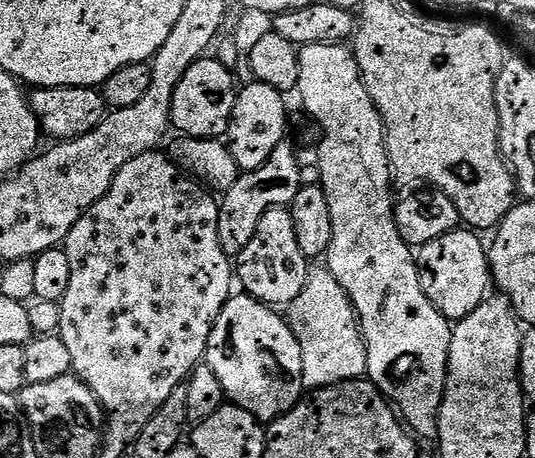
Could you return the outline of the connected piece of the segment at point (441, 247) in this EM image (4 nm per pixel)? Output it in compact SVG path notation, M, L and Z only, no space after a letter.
M458 229L443 237L435 237L423 245L415 255L419 285L427 293L427 301L445 319L456 321L465 319L491 291L491 272L489 270L489 253L486 244L481 244L482 236L472 229Z

